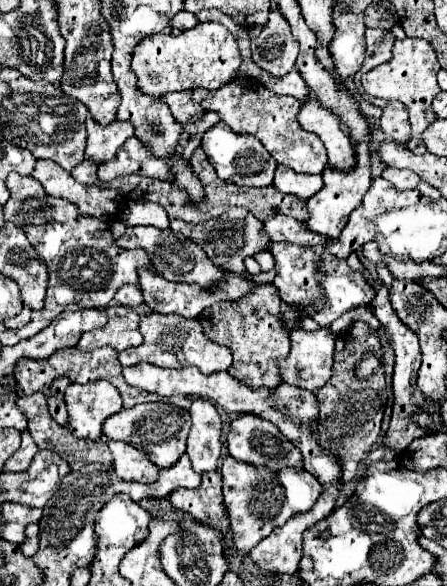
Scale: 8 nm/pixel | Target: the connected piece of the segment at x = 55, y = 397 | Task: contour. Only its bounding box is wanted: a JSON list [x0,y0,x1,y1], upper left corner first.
[46,378,72,426]

